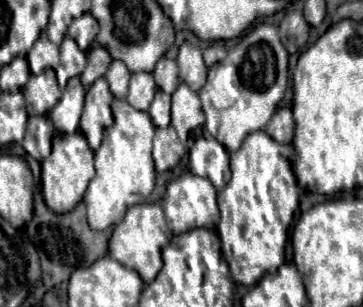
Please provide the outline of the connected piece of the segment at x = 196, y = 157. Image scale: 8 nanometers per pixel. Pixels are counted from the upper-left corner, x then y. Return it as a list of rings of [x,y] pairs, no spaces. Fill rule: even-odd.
[[[200,137],[194,147],[190,149],[192,157],[192,173],[204,175],[212,181],[216,189],[222,189],[230,181],[230,167],[228,167],[228,153],[218,141],[208,141]]]

